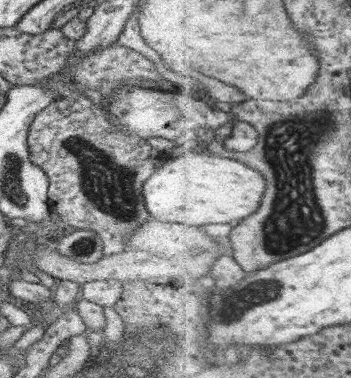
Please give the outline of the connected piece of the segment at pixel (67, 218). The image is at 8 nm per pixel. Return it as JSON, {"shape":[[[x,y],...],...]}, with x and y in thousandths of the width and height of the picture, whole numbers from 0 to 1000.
{"shape":[[[199,241],[160,257],[100,302],[74,360],[83,429],[117,447],[137,481],[131,521],[145,561],[202,601],[276,614],[296,648],[288,667],[296,677],[350,664],[356,624],[425,579],[402,526],[402,489],[447,447],[436,431],[470,421],[470,405],[447,405],[436,389],[425,394],[425,384],[407,378],[413,368],[362,360],[305,317],[291,265],[322,243],[288,241],[288,251],[276,251],[276,241],[239,241],[239,249]]]}

